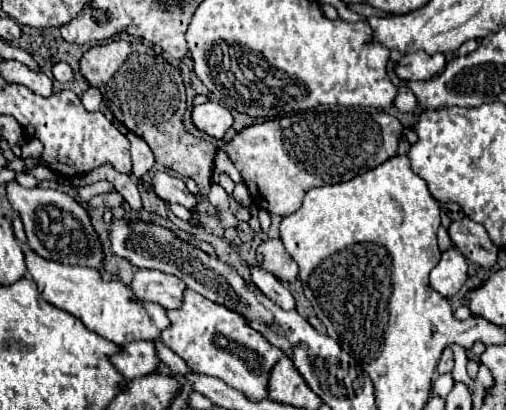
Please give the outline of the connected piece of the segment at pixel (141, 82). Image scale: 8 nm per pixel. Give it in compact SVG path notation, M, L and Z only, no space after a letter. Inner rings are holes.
M119 39L107 45L95 45L83 53L79 71L91 87L97 87L103 93L109 111L131 133L147 141L159 165L173 169L181 177L193 179L199 187L197 197L205 197L209 193L217 147L209 141L189 135L181 125L181 115L185 111L185 85L179 69L169 65L151 47Z

